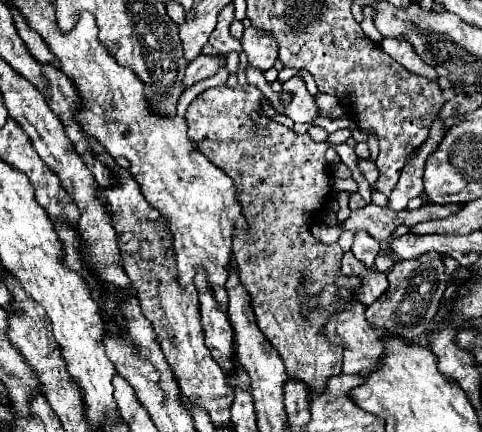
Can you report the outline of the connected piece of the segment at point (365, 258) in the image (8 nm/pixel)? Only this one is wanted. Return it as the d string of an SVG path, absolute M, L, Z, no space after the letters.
M361 231L361 233L355 233L355 243L353 243L351 251L365 267L373 267L373 261L379 255L381 245L379 245L379 241L375 241L373 237L369 237L367 233Z

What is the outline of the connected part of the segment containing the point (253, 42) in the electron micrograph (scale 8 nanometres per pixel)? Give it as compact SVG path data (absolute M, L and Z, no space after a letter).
M255 27L244 30L241 39L243 51L249 57L249 65L261 69L263 73L271 69L278 58L278 46L271 33Z

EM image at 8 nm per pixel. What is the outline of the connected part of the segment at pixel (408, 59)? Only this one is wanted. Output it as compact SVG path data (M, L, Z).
M383 39L381 43L383 51L387 55L391 55L399 65L403 65L407 71L415 73L415 75L421 75L421 77L427 77L427 79L435 80L442 90L452 89L453 83L444 77L438 77L437 72L433 67L429 67L427 63L423 63L419 59L419 55L411 49L409 43L403 43L403 41L395 41L395 39Z

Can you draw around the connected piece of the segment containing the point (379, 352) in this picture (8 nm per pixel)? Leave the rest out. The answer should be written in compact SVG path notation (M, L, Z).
M351 303L345 311L339 315L333 315L329 323L325 325L325 335L331 343L339 343L345 347L345 361L343 361L343 373L359 373L369 375L371 371L379 369L379 361L383 357L383 343L381 333L375 331L367 319L365 319L365 305L363 303Z

